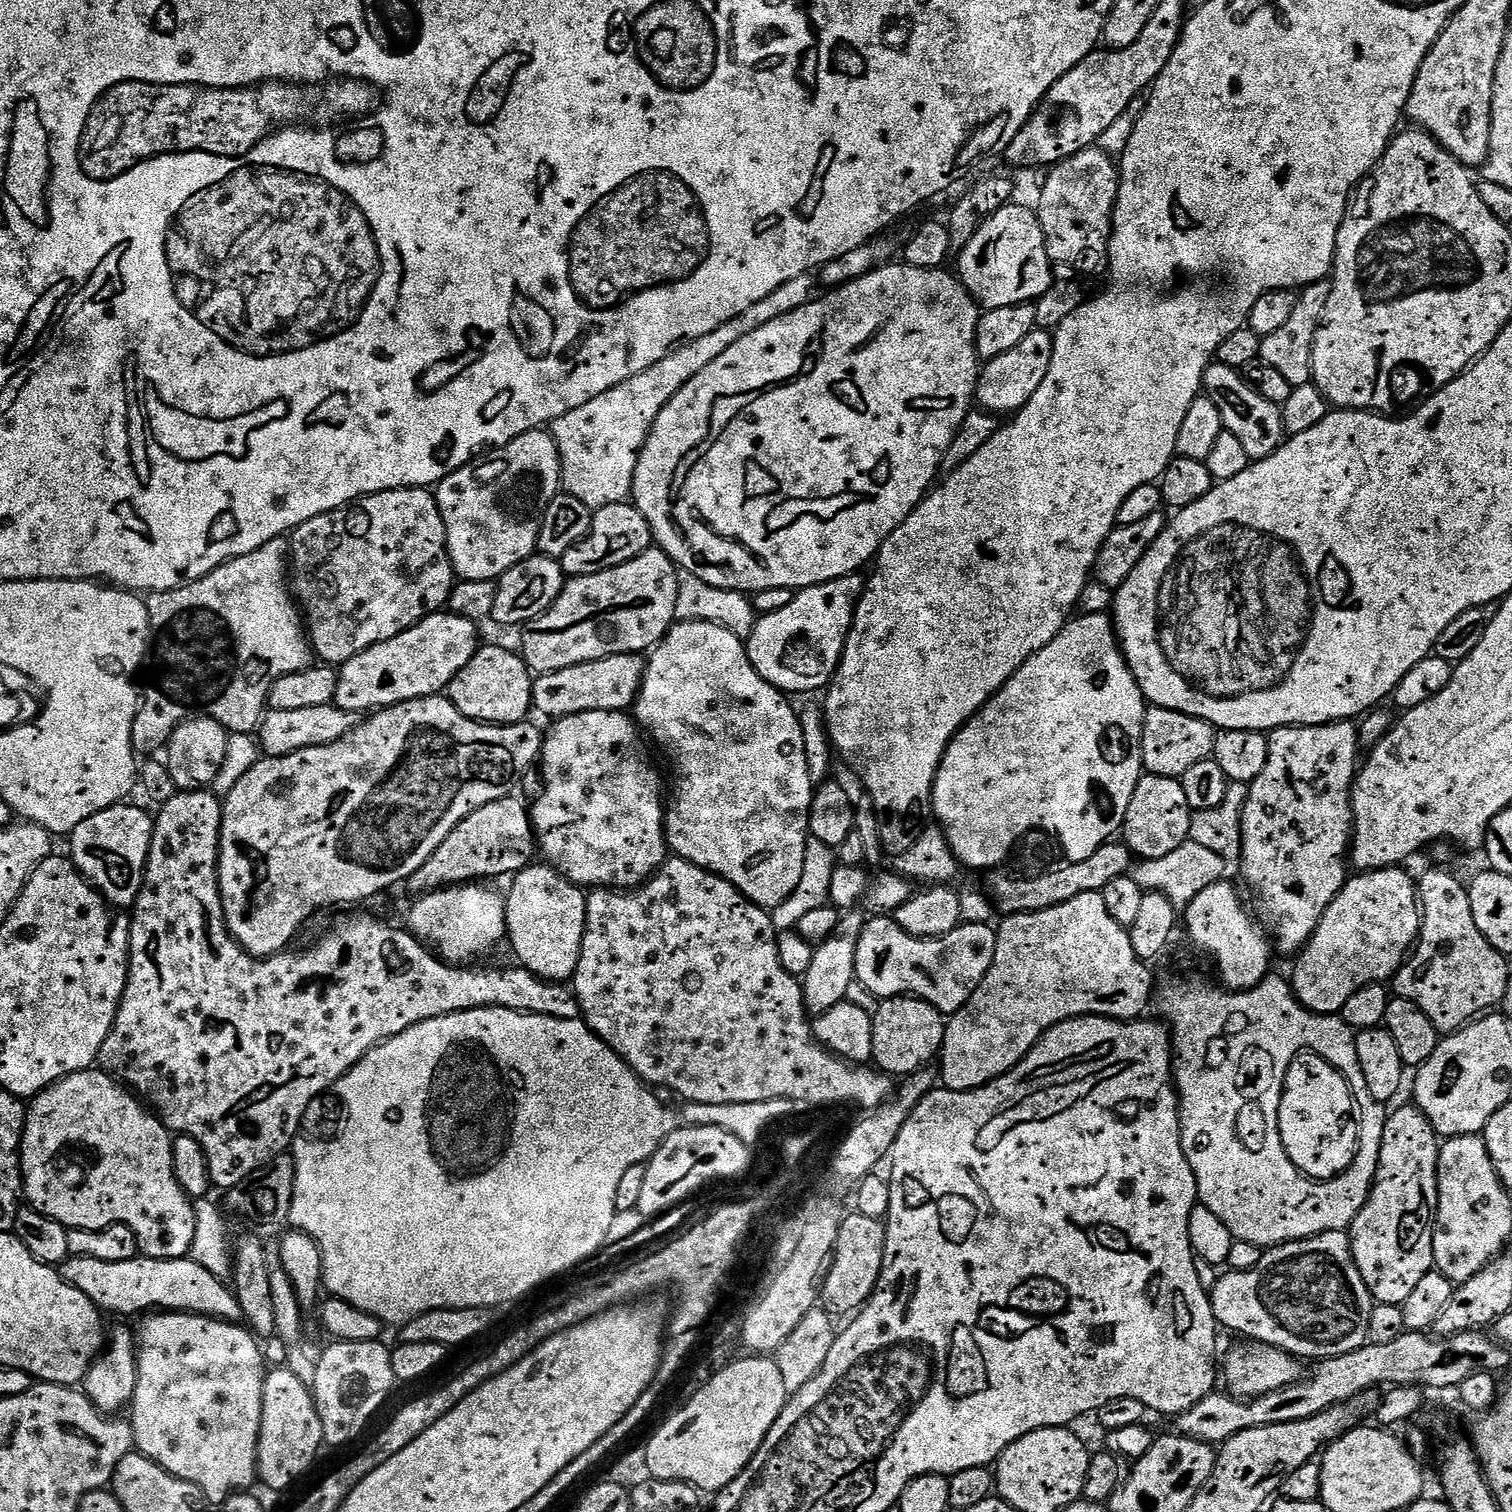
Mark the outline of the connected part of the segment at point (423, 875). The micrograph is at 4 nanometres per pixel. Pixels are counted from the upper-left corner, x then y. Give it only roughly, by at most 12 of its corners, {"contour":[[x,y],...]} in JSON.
{"contour":[[504,796],[458,822],[406,881],[511,878],[538,852],[529,805]]}

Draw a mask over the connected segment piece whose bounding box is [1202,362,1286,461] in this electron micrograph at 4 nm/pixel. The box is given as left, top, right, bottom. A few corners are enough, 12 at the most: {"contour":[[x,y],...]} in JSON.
{"contour":[[1215,362],[1202,392],[1253,461],[1286,436],[1280,408]]}

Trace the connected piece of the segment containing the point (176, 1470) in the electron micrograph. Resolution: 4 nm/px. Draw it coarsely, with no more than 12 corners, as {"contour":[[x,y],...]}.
{"contour":[[236,1322],[138,1328],[139,1455],[212,1504],[258,1480],[266,1356]]}

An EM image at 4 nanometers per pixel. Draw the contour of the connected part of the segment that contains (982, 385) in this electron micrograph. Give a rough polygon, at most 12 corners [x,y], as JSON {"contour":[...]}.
{"contour":[[1033,330],[987,361],[979,407],[1023,408],[1052,361],[1051,331]]}

